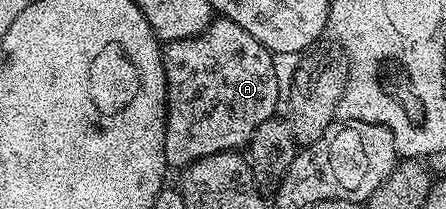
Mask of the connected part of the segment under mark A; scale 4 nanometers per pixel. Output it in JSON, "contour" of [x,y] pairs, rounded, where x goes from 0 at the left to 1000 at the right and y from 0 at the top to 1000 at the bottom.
{"contour":[[[491,77],[448,167],[370,201],[363,316],[372,383],[368,742],[383,813],[406,818],[466,742],[558,699],[574,608],[617,555],[628,421],[617,258],[565,187],[538,110]]]}

